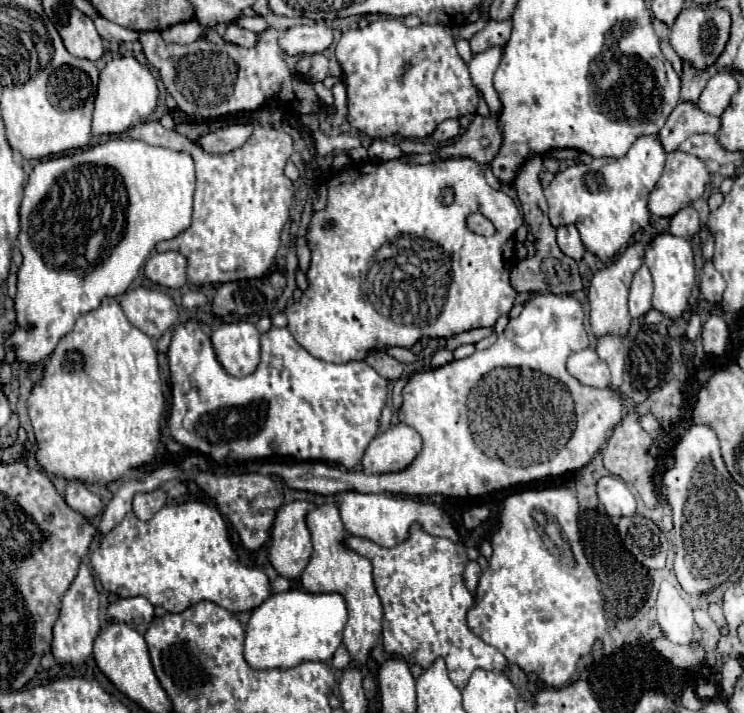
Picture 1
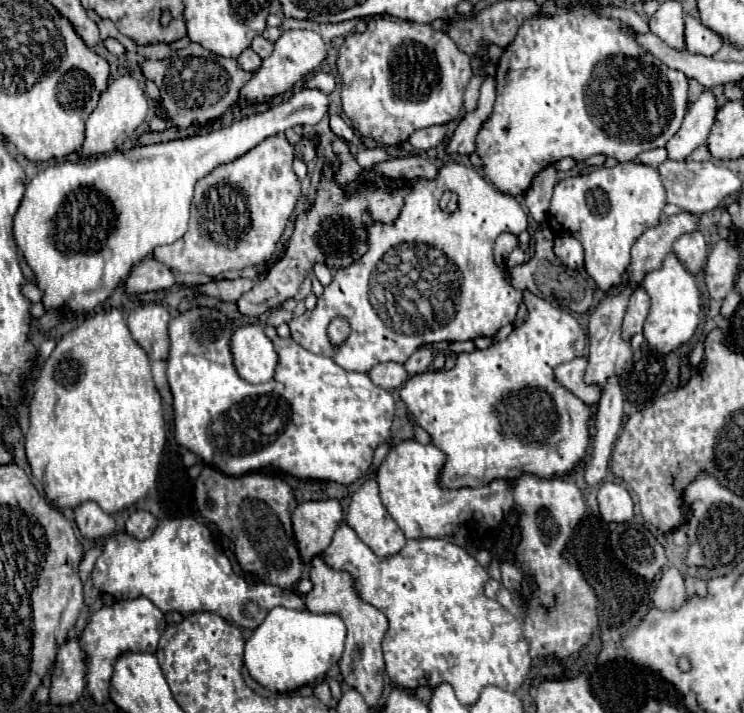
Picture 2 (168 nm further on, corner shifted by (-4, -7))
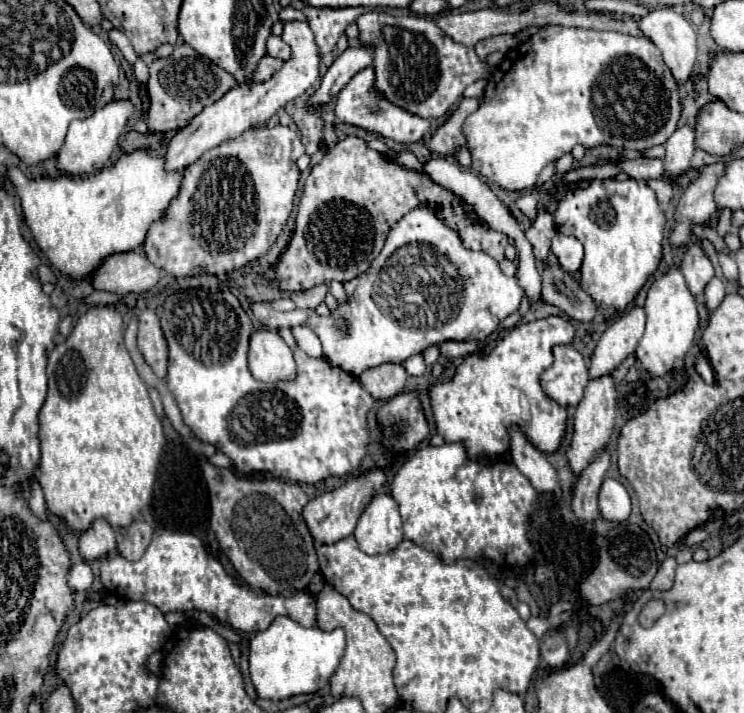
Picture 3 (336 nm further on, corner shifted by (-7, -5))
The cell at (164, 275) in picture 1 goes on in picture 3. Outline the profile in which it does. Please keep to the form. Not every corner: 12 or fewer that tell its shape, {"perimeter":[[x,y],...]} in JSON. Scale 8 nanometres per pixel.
{"perimeter":[[139,252],[109,256],[93,288],[143,294],[161,270]]}

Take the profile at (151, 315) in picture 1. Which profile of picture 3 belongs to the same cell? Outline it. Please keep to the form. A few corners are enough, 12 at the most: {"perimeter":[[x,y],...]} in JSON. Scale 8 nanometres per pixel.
{"perimeter":[[155,310],[139,314],[137,346],[159,378],[165,378],[167,340]]}

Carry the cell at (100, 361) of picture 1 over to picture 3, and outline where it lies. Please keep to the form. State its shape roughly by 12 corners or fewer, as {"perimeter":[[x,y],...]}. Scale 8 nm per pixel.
{"perimeter":[[121,314],[49,354],[37,474],[79,534],[151,502],[165,434]]}

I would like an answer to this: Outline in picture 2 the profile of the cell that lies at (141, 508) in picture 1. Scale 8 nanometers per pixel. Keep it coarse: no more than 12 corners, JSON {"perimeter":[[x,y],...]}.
{"perimeter":[[134,510],[126,520],[126,532],[146,540],[156,528],[156,518]]}

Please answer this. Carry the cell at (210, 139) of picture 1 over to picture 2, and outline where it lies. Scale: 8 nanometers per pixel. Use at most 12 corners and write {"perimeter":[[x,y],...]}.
{"perimeter":[[318,88],[204,136],[38,172],[14,238],[90,312],[184,236],[198,178],[318,124]]}

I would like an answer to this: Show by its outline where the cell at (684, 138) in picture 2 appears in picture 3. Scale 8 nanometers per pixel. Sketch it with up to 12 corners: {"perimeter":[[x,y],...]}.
{"perimeter":[[679,126],[665,142],[663,180],[691,166],[695,128]]}

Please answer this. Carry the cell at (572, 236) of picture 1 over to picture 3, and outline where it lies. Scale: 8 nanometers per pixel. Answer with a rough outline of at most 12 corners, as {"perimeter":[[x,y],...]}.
{"perimeter":[[559,232],[551,252],[573,274],[583,262],[583,244]]}

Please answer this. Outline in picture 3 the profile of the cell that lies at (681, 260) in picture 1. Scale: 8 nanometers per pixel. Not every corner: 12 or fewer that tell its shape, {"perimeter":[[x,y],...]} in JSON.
{"perimeter":[[679,268],[651,284],[635,354],[663,376],[699,328]]}

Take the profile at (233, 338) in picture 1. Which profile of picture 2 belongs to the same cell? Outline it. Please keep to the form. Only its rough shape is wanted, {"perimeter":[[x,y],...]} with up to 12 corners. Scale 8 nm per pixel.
{"perimeter":[[258,324],[234,332],[232,354],[246,382],[274,378],[278,354]]}

